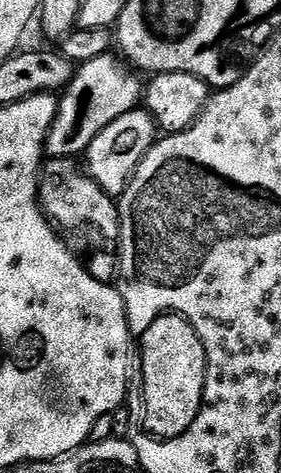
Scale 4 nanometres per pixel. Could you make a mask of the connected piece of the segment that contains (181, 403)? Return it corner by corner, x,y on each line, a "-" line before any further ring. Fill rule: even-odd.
162,313
139,339
142,358
142,424
147,435
155,439
178,437
191,428
202,408
203,388
207,374
207,352
195,328
177,313

